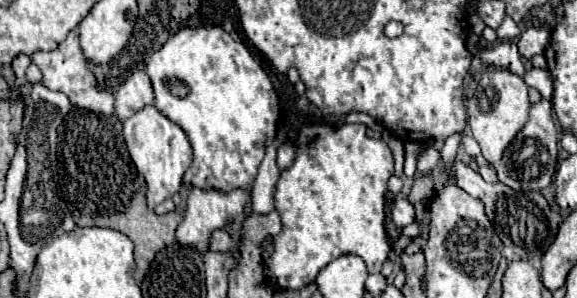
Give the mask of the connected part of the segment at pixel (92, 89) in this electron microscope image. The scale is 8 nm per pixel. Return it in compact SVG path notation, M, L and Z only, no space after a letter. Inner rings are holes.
M71 30L67 34L67 38L55 50L51 50L51 52L35 52L31 56L31 60L43 72L43 80L41 82L49 90L63 92L73 106L79 106L79 108L85 108L85 110L91 110L91 112L113 114L113 94L109 90L105 90L105 88L97 86L99 80L93 74L91 64L83 56L83 50L81 50L81 44L79 44L79 32L77 30Z

